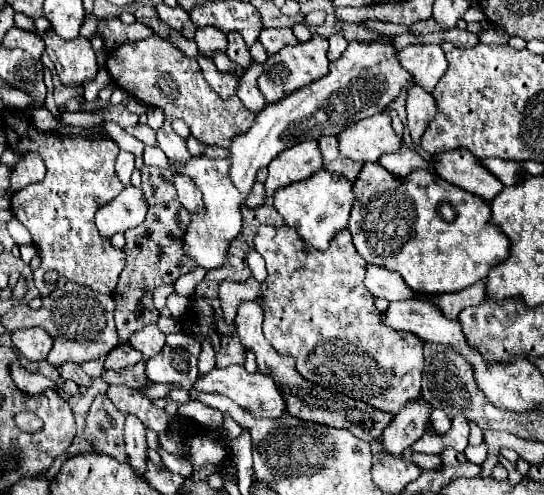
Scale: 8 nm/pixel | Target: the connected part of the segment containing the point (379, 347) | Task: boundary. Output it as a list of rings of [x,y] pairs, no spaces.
[[[261,226],[255,236],[255,250],[265,256],[269,272],[265,280],[269,288],[263,292],[265,338],[279,354],[291,354],[295,358],[297,370],[305,380],[389,414],[397,414],[405,404],[421,398],[423,342],[411,332],[399,332],[381,322],[381,312],[375,308],[373,296],[363,284],[367,264],[355,252],[347,228],[331,240],[329,250],[321,252],[303,242],[289,226]]]

